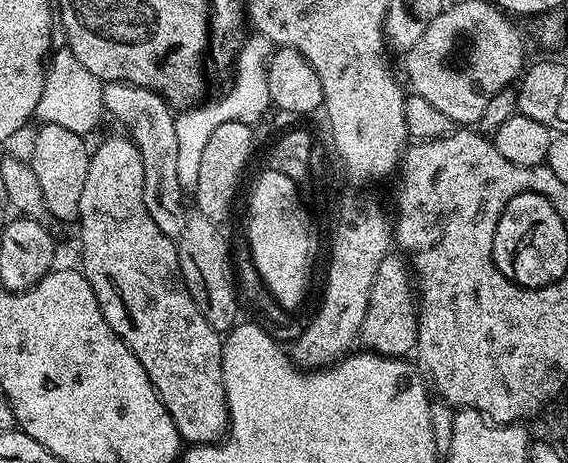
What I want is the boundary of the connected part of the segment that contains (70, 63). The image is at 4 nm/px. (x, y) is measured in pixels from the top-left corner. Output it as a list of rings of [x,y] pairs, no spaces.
[[[67,47],[58,49],[51,54],[46,65],[42,99],[38,99],[35,120],[45,125],[66,127],[69,131],[88,135],[96,125],[96,112],[101,112],[102,109],[102,82],[100,78],[90,75],[90,71],[82,67],[82,63],[78,63],[71,49]]]

